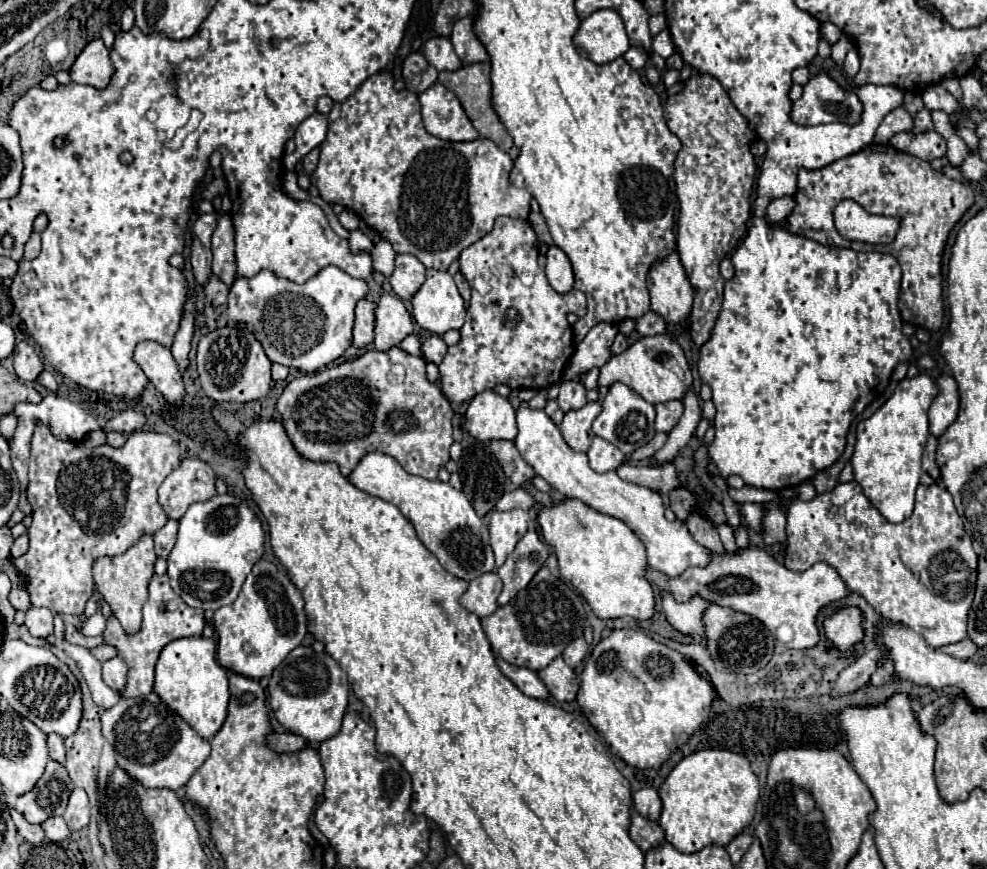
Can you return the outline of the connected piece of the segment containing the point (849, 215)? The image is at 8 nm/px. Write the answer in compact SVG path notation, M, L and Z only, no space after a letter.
M842 200L834 208L834 222L842 238L868 244L890 244L900 224L898 218L868 214L854 200Z

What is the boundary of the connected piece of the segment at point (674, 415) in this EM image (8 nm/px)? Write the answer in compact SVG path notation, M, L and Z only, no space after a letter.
M668 400L656 404L656 430L670 432L676 426L682 412L684 412L684 404L680 400Z

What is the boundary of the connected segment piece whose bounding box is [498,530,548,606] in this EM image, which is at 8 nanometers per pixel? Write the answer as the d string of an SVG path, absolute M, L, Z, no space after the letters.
M526 532L504 566L498 568L498 574L504 582L502 594L498 596L498 606L508 604L520 590L524 590L532 576L544 566L546 558L548 544L538 536L538 532Z

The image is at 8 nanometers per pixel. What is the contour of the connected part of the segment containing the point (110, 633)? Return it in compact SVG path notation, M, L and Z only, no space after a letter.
M154 574L150 582L150 596L144 604L144 620L142 620L142 630L134 636L126 636L120 626L116 624L116 618L110 616L106 630L104 630L104 642L112 644L118 648L118 656L128 664L128 682L124 688L124 696L134 698L152 692L154 686L154 666L158 660L160 650L178 638L184 636L200 636L204 630L204 610L200 608L190 608L170 586L168 574Z

